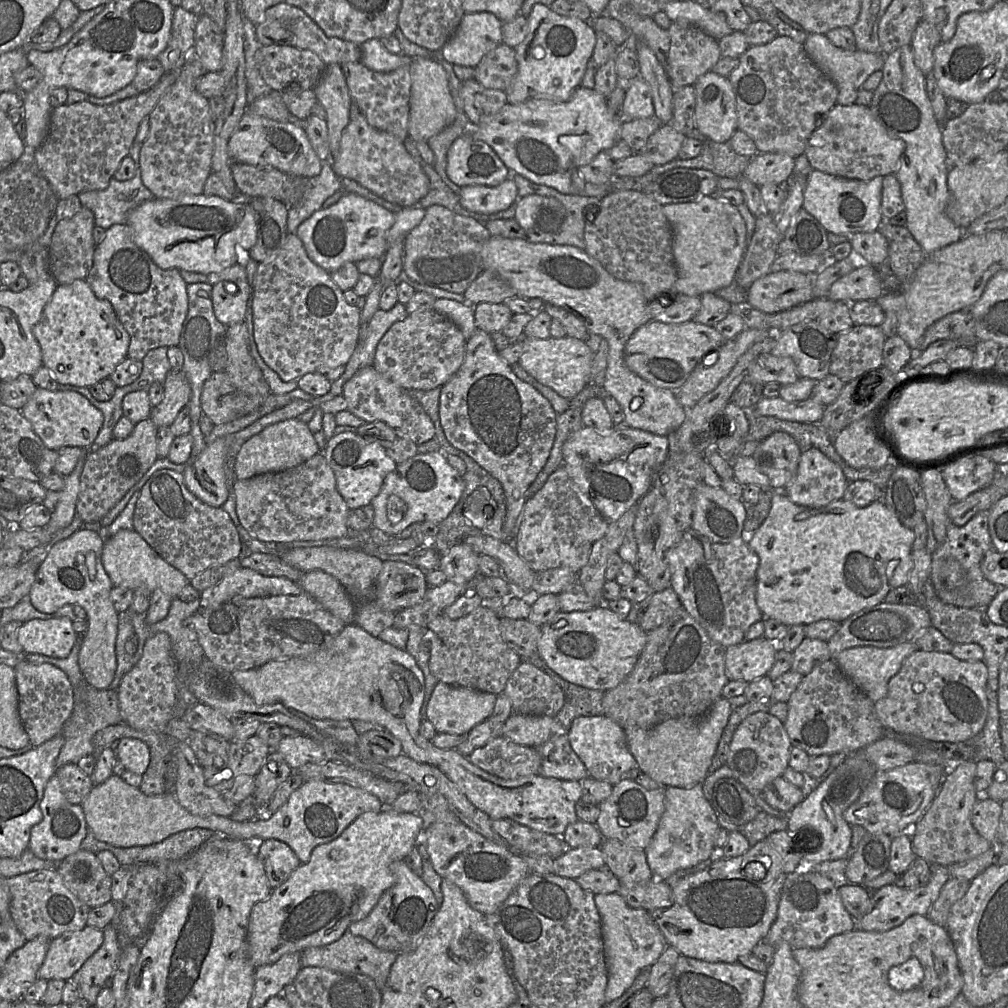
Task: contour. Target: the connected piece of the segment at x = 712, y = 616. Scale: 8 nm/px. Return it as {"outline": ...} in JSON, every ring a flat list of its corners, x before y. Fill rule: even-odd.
{"outline":[[692,527,664,554,670,570,670,586,685,610,724,647,744,640,748,628,763,619,756,604,758,555,743,539,718,543]]}

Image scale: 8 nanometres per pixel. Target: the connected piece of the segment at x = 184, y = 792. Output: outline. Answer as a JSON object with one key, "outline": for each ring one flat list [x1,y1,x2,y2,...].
{"outline":[[180,741,173,749,173,758,177,764,178,775,174,795,180,805,193,815,220,815,230,817,238,804,226,800,222,793,205,783,204,768,199,764,187,741]]}

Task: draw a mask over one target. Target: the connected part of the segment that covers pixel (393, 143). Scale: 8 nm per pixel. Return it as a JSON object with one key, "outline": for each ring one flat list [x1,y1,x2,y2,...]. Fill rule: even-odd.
{"outline":[[363,114,350,119,342,132,338,155,330,161,340,178,349,178,367,188,377,196,401,207,417,206,429,190,429,179,421,166,414,161,404,147,404,143,394,135,372,127]]}

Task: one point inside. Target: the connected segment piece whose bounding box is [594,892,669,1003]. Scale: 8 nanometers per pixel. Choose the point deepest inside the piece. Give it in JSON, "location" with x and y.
{"location":[632,940]}

